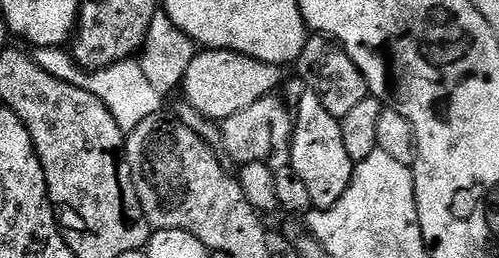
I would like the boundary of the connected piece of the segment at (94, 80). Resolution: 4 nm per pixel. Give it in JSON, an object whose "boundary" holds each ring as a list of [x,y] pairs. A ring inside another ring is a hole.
{"boundary":[[[38,46],[32,51],[31,57],[34,62],[39,64],[39,68],[51,72],[51,76],[70,82],[72,86],[81,86],[87,92],[99,96],[99,100],[103,100],[103,104],[107,104],[111,116],[115,116],[115,124],[119,124],[121,130],[128,132],[139,128],[139,124],[143,124],[143,120],[147,120],[147,116],[162,113],[163,99],[159,96],[159,92],[154,91],[136,57],[116,62],[102,70],[90,71],[84,70],[73,59],[73,55],[68,49],[59,46]]]}

